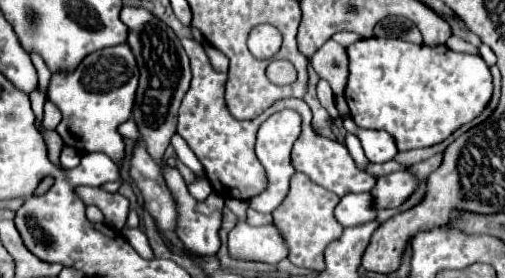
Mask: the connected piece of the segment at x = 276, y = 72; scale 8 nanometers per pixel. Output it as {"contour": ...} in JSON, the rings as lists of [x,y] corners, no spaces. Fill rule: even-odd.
{"contour":[[[270,61],[266,75],[272,83],[279,86],[296,81],[296,69],[290,61]]]}

